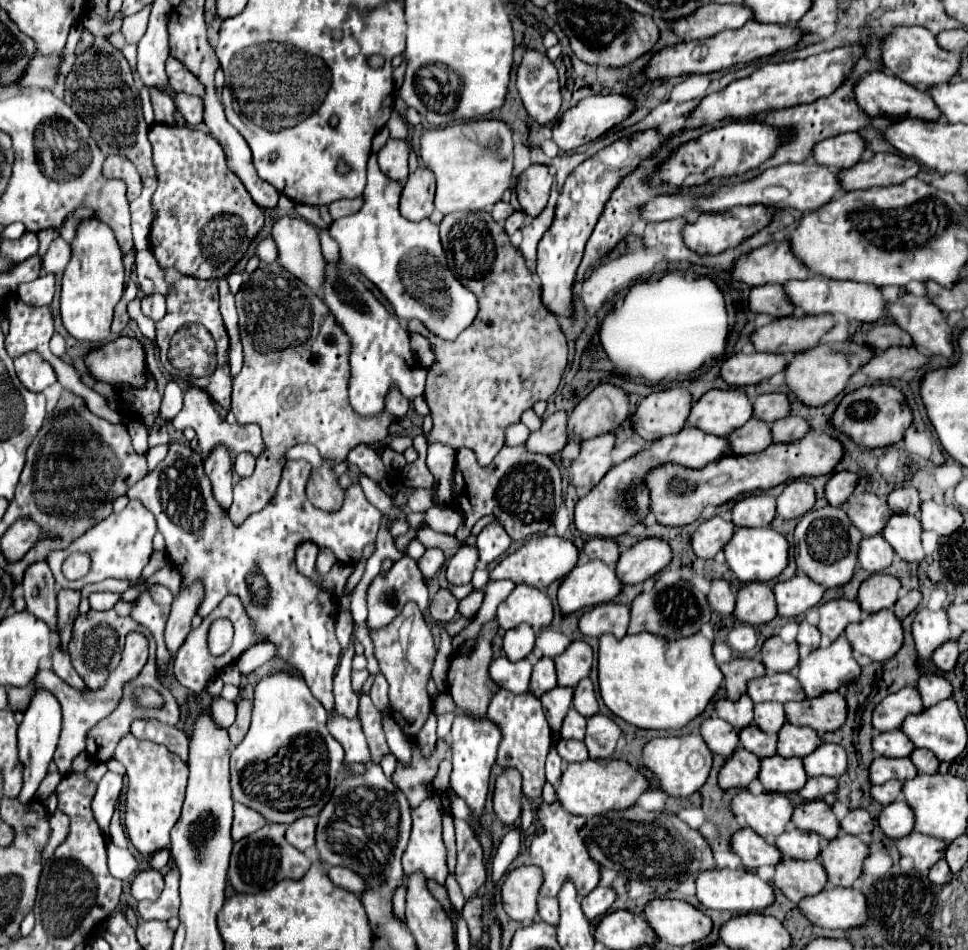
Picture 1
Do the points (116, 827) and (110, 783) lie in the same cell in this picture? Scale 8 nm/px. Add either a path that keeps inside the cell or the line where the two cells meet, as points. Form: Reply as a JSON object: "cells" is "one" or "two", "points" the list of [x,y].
{"cells":"two","points":[[107,836],[109,834],[111,820],[115,811],[116,801],[118,801],[118,797],[120,795],[121,790],[124,790]]}

